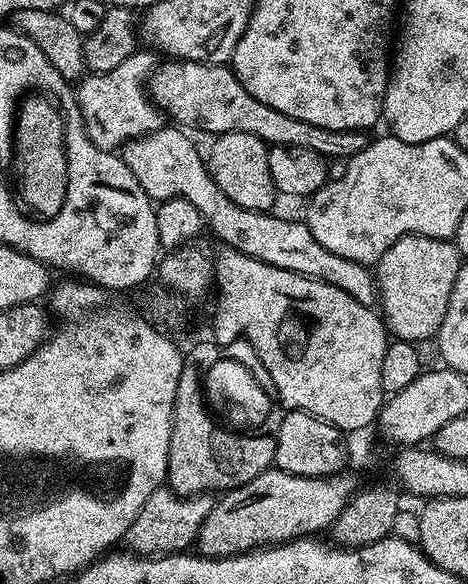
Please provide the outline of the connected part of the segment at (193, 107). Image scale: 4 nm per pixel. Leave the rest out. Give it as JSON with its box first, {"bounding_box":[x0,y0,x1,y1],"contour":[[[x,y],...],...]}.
{"bounding_box":[147,58,371,162],"contour":[[[173,58],[165,63],[169,64],[154,67],[153,75],[147,81],[149,97],[166,117],[173,116],[172,123],[182,129],[198,128],[201,132],[213,132],[212,134],[255,134],[255,138],[270,146],[303,146],[307,150],[315,150],[330,161],[341,160],[340,162],[359,154],[371,141],[362,130],[327,130],[323,126],[311,126],[311,122],[303,122],[303,118],[291,118],[291,114],[283,114],[259,102],[259,98],[251,98],[232,67],[224,64],[200,64],[180,58]]]}

